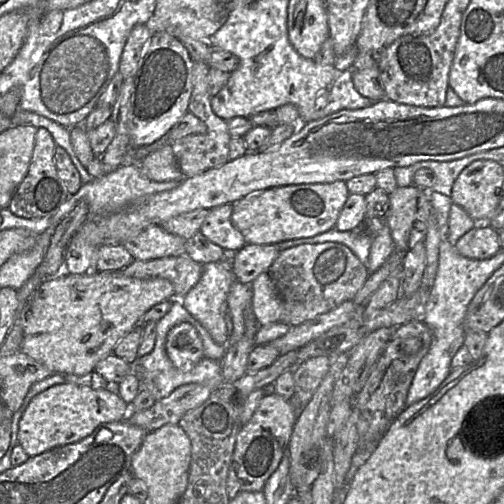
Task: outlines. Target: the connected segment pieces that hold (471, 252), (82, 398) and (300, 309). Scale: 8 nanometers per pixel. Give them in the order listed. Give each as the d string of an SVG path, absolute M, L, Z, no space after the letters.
M486 224L467 231L455 244L456 251L463 257L484 260L499 250L498 231Z
M74 383L55 384L29 402L18 424L18 444L29 457L78 442L99 426L125 419L130 411L115 389L92 389Z
M337 242L302 244L282 250L270 266L268 273L273 279L284 304L280 322L291 327L327 313L346 300L352 300L369 275L367 267L353 254L351 249Z

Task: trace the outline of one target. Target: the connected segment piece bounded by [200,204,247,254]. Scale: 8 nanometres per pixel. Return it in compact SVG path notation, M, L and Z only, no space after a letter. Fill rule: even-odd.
M223 204L209 210L201 225L200 233L220 246L228 254L233 254L245 244L244 236L231 222L232 204Z

